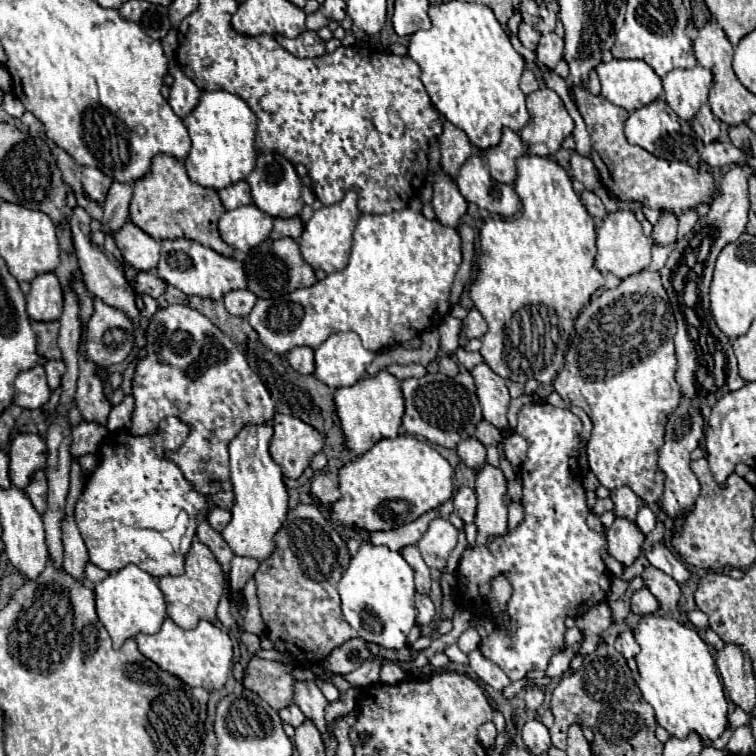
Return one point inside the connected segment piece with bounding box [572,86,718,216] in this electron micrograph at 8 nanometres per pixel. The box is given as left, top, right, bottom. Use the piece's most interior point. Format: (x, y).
(629, 172)

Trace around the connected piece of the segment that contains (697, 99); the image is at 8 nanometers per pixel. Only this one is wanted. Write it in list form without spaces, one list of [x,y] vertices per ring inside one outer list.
[[[696,66],[690,70],[672,70],[662,78],[664,100],[686,122],[690,122],[700,106],[708,100],[712,72]]]

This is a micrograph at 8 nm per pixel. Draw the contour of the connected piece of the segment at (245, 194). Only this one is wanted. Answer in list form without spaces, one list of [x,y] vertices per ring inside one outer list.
[[[244,180],[234,182],[234,184],[218,190],[218,194],[220,194],[220,200],[222,200],[222,204],[224,204],[226,210],[238,208],[238,206],[244,206],[244,204],[252,204],[250,186]]]

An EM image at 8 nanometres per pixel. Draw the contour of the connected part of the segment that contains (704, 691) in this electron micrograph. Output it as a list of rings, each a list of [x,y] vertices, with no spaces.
[[[648,614],[640,618],[634,630],[634,640],[640,646],[640,652],[636,654],[640,672],[638,688],[642,698],[654,708],[658,724],[676,738],[688,736],[690,732],[698,732],[710,742],[720,738],[726,726],[728,702],[718,666],[698,632],[672,616]]]

